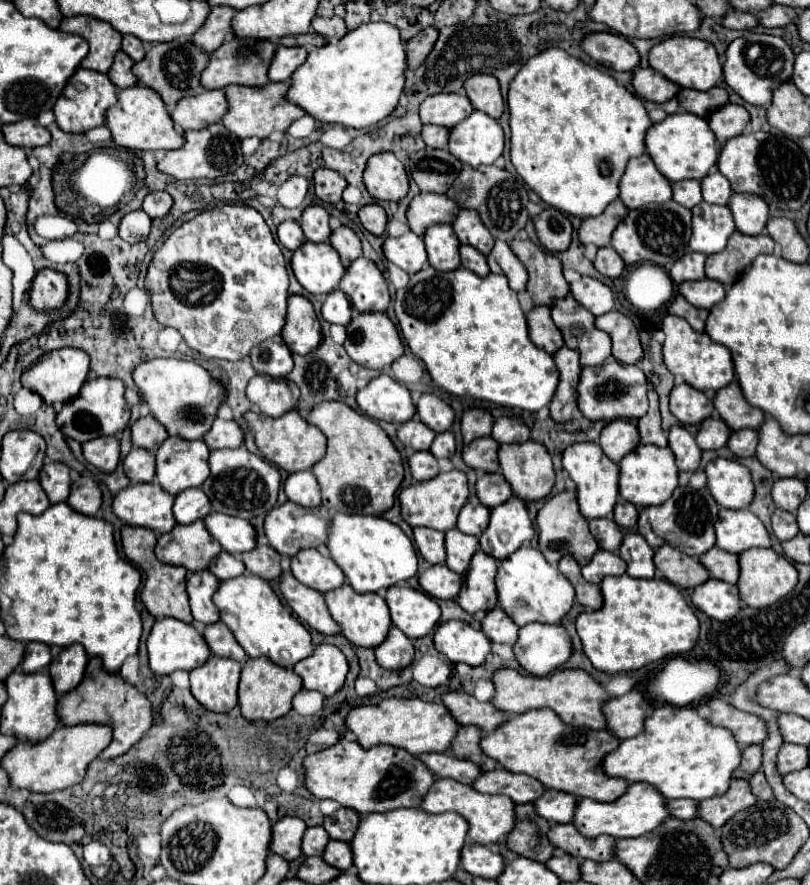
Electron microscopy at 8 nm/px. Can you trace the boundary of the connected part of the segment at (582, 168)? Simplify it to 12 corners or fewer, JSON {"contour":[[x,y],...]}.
{"contour":[[558,48],[508,90],[510,156],[550,206],[594,217],[652,126]]}

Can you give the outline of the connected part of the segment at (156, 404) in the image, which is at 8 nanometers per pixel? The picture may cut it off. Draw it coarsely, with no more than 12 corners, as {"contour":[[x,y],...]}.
{"contour":[[190,360],[132,370],[150,414],[170,436],[200,440],[224,384]]}

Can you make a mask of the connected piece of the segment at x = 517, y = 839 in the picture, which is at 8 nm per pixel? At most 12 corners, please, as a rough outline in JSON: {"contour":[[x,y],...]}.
{"contour":[[534,804],[516,806],[508,848],[546,862],[554,856],[550,824]]}

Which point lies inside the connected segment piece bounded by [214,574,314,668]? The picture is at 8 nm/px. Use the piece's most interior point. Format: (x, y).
(263, 626)

